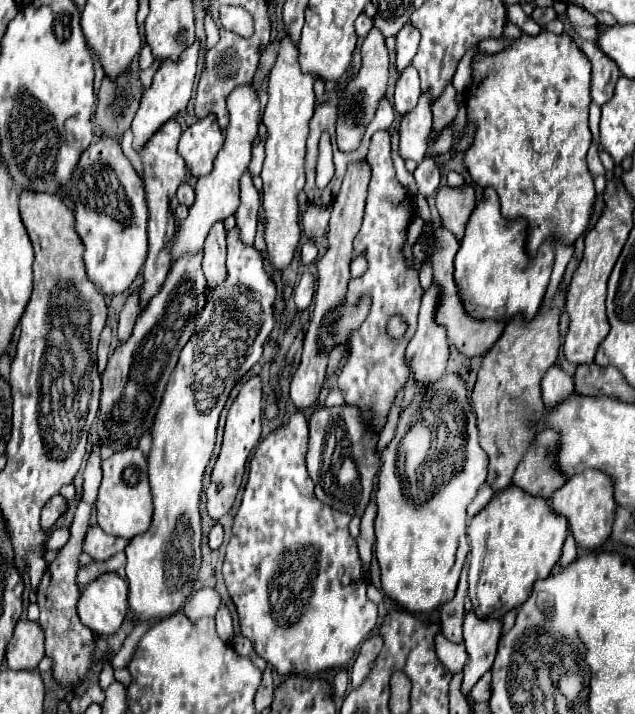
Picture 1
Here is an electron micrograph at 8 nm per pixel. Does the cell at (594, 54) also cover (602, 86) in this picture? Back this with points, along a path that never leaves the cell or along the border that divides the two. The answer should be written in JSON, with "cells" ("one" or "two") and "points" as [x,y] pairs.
{"cells":"one","points":[[599,70]]}

